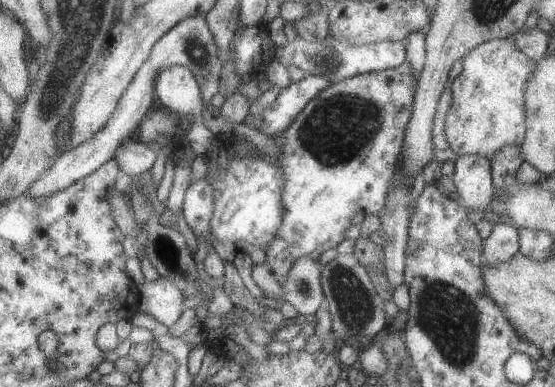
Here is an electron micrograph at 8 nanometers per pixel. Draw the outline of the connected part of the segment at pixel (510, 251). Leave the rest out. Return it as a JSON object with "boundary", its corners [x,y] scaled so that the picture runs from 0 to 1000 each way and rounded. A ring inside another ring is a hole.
{"boundary":[[[919,576],[892,581],[885,615],[876,623],[876,674],[883,682],[914,677],[939,649],[939,599]]]}

